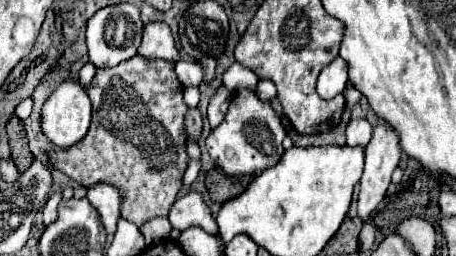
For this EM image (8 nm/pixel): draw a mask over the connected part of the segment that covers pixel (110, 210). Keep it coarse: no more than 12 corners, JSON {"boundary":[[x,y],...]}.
{"boundary":[[95,183],[87,199],[113,235],[125,193],[115,185]]}

